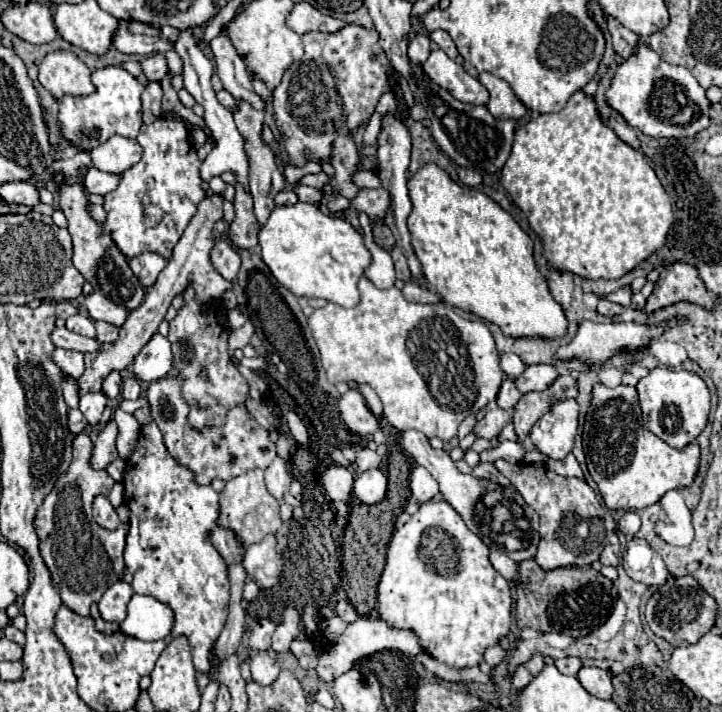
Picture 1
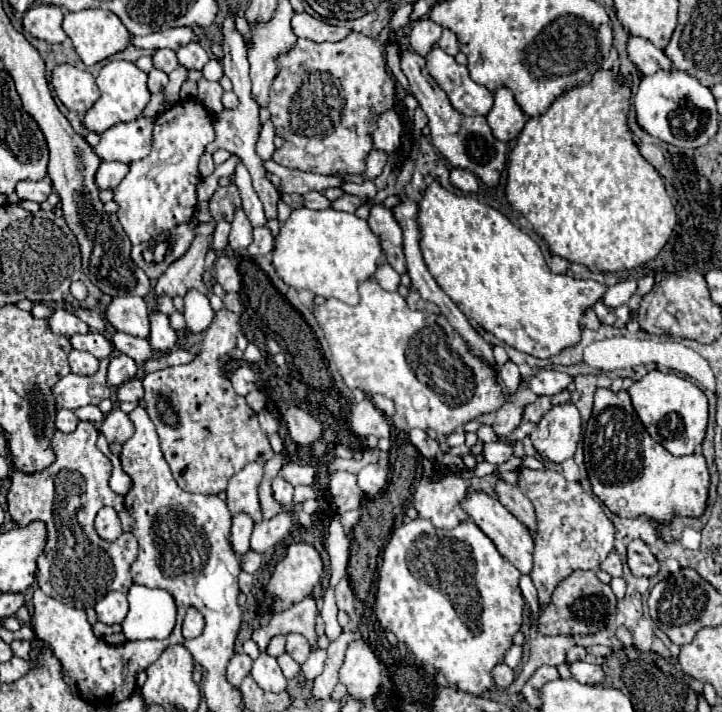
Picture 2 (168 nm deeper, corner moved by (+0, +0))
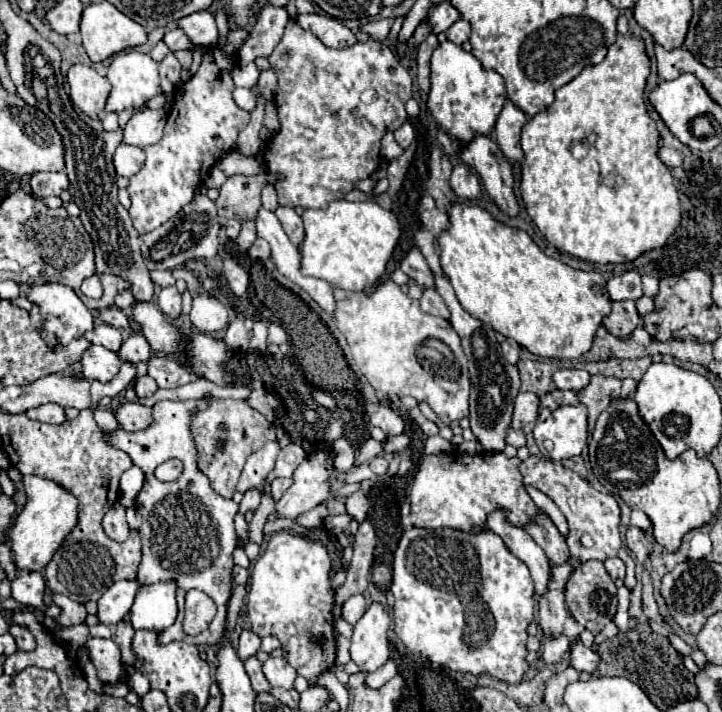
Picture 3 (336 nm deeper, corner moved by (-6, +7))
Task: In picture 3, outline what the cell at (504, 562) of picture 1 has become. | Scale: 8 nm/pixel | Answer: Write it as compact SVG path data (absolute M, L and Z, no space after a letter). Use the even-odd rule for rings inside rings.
M544 635L542 637L542 659L544 663L556 663L562 659L562 655L570 649L570 643L568 643L568 637L562 635L562 637L550 637L550 635Z

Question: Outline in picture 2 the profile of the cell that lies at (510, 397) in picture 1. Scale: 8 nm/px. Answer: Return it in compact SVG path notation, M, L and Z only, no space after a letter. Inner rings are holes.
M508 360L500 368L500 380L506 384L506 390L508 392L516 392L518 384L520 384L520 372L518 372L518 366L512 360Z

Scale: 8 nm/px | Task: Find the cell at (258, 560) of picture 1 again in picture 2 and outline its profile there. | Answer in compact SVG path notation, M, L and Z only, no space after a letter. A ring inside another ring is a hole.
M294 502L282 506L284 510L280 514L276 514L270 520L262 520L258 524L254 524L252 530L252 538L250 538L250 548L264 554L268 548L272 548L274 544L278 544L288 530L292 528L292 518L294 518Z

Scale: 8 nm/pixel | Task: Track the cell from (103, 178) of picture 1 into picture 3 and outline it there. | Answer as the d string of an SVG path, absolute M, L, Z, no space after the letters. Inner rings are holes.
M120 143L114 153L114 167L118 177L132 177L144 165L144 151L132 145Z

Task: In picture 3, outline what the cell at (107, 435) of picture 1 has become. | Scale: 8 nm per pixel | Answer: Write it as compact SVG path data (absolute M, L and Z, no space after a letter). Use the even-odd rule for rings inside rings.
M126 401L116 409L116 419L118 425L126 431L140 431L146 429L152 423L152 415L150 415L150 407L144 407L136 401Z

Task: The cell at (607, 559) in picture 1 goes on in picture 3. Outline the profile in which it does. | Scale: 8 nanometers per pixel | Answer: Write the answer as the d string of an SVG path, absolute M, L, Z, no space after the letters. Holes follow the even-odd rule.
M612 557L612 559L606 559L606 561L604 561L604 565L606 565L606 571L610 573L610 577L612 577L612 579L618 579L618 577L624 577L624 573L626 573L626 567L624 567L624 561L622 561L622 559L618 559L618 557Z

